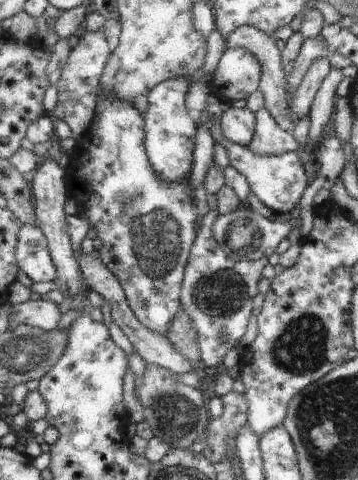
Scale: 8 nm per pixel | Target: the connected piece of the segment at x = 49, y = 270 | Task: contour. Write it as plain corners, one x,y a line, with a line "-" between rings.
23,224
17,247
17,263
21,271
36,284
57,281
58,272
49,241
34,224

